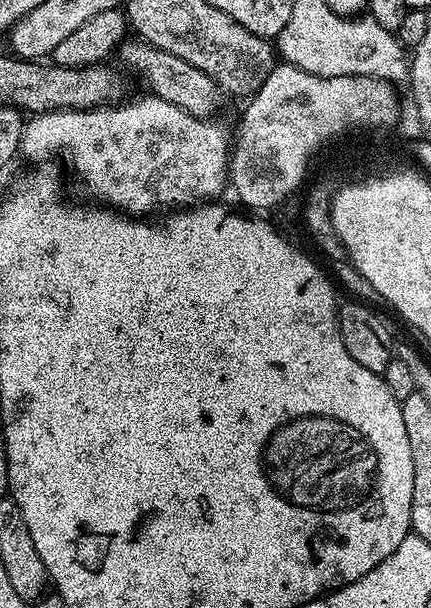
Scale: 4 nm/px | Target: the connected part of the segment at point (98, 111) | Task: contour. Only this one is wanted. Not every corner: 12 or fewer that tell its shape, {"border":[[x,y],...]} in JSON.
{"border":[[154,95],[53,109],[63,153],[96,202],[182,211],[229,185],[229,133]]}

